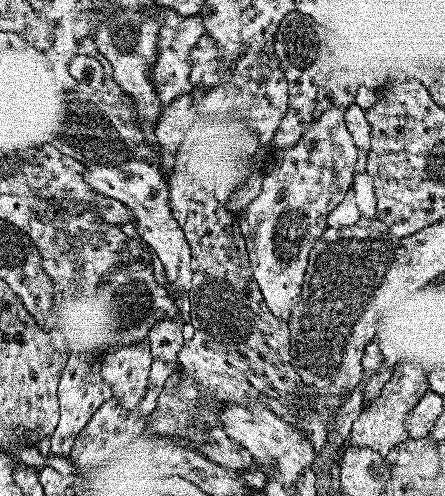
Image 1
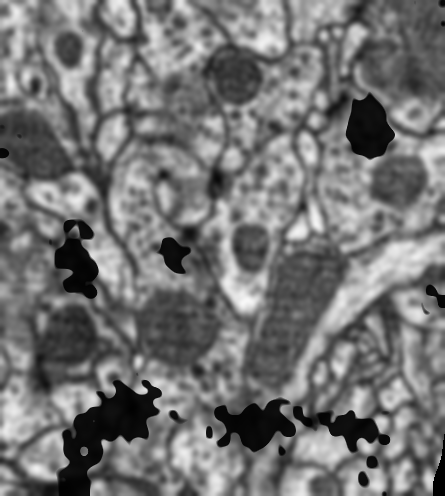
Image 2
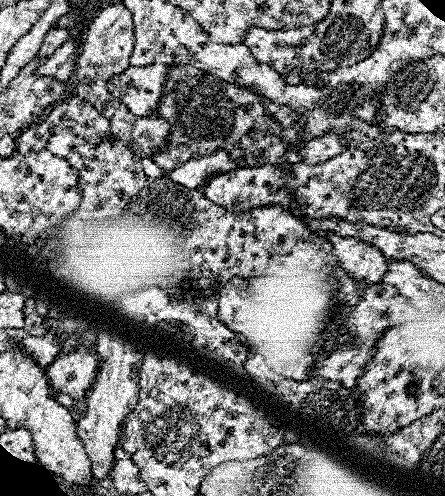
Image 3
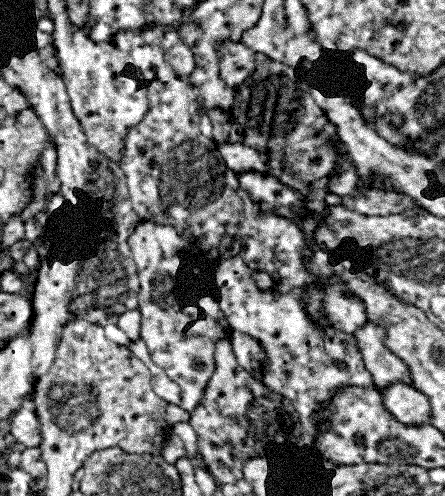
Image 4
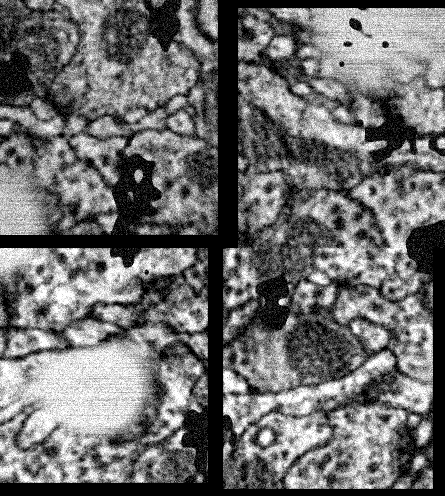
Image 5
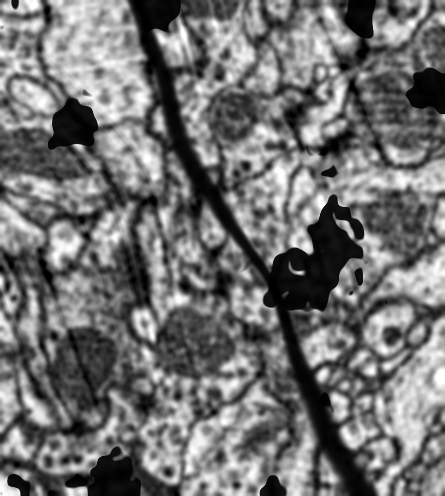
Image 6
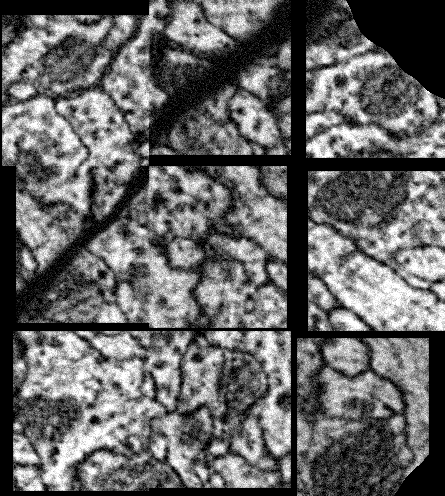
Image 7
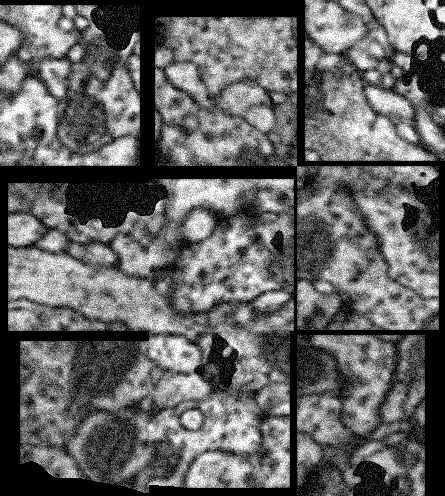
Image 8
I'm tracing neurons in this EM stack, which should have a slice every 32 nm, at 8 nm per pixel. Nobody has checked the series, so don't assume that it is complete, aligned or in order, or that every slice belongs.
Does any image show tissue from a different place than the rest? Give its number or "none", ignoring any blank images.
none

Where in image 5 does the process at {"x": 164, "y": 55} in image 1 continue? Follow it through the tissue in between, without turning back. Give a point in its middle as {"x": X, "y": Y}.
{"x": 23, "y": 340}

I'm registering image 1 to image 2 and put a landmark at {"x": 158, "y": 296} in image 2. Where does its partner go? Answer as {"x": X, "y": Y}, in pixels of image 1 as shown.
{"x": 207, "y": 278}

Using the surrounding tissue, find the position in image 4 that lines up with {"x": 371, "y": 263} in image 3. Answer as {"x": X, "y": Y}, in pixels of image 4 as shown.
{"x": 351, "y": 311}

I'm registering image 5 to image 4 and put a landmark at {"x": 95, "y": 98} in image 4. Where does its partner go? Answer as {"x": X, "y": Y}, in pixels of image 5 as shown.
{"x": 424, "y": 198}

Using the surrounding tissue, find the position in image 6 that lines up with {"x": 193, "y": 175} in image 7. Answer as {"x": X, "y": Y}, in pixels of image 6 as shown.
{"x": 148, "y": 264}

